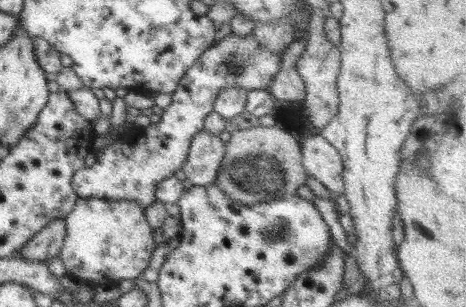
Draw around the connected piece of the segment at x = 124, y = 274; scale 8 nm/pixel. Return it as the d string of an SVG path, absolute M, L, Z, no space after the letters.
M79 198L75 207L64 217L67 224L63 248L57 255L67 275L79 280L85 280L93 285L105 283L105 287L112 281L135 280L140 278L150 263L156 241L154 230L151 229L144 214L144 207L139 207L133 200L106 200L97 198Z

